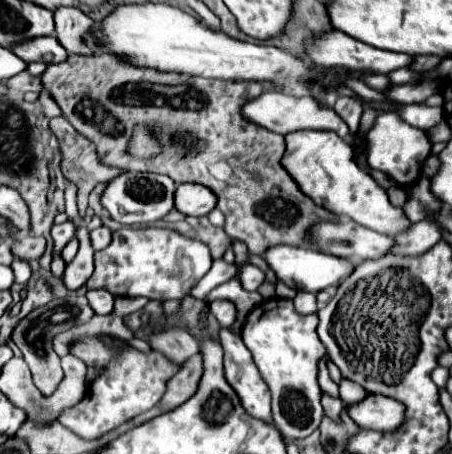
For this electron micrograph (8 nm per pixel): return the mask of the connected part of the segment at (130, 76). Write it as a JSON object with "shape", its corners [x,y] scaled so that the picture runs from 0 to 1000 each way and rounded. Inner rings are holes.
{"shape":[[[150,119],[133,141],[111,141],[93,163],[93,189],[115,207],[124,229],[137,242],[137,256],[217,326],[217,344],[239,366],[261,366],[283,379],[345,379],[376,388],[389,405],[438,401],[469,423],[478,423],[478,458],[500,476],[496,507],[509,524],[535,529],[558,559],[580,559],[593,542],[606,537],[650,537],[668,542],[681,533],[681,502],[708,485],[748,485],[726,463],[699,454],[681,432],[673,432],[655,401],[624,370],[619,348],[628,339],[624,295],[593,291],[575,278],[544,269],[531,256],[531,238],[553,216],[571,211],[575,185],[566,181],[496,181],[496,176],[456,176],[425,172],[412,163],[345,159],[327,150],[296,150],[261,137],[248,119]],[[296,278],[345,278],[354,291],[354,348],[341,352],[301,352],[283,339],[283,313],[292,304]]]}

